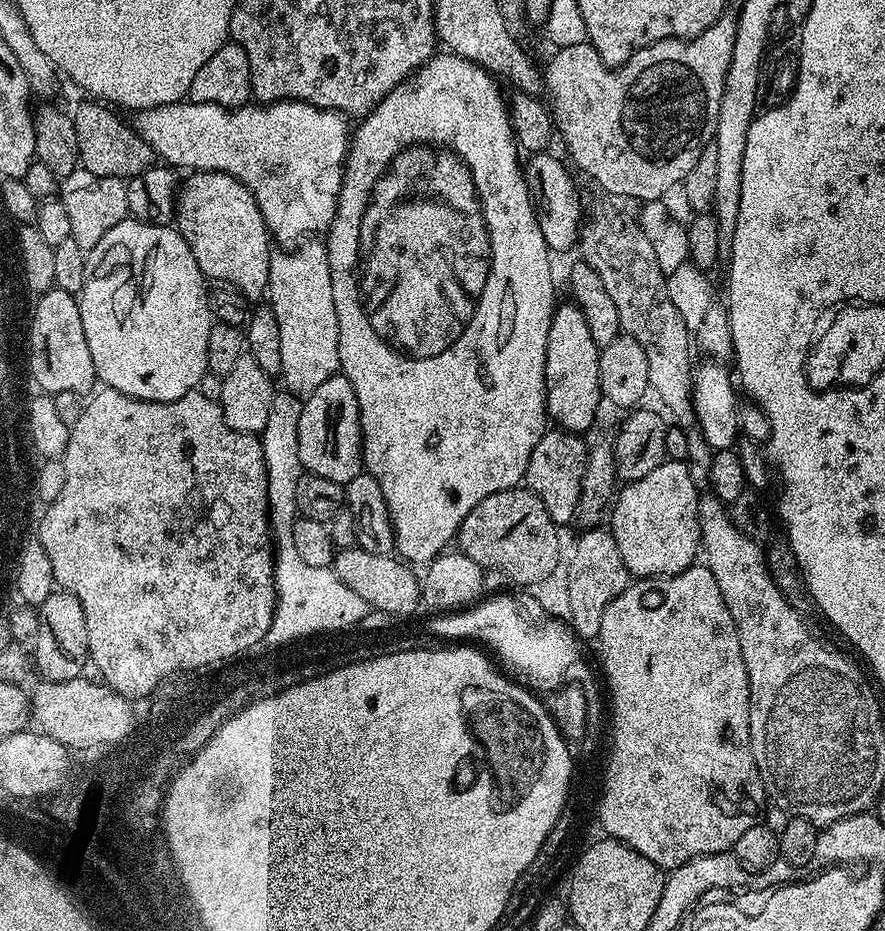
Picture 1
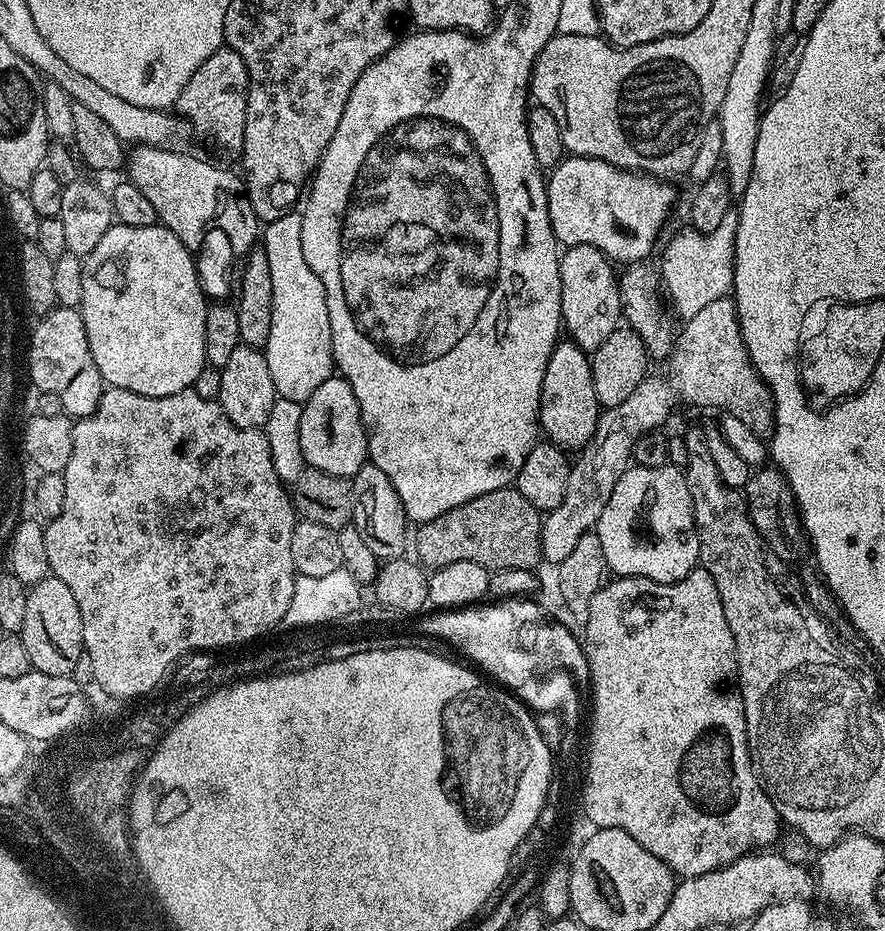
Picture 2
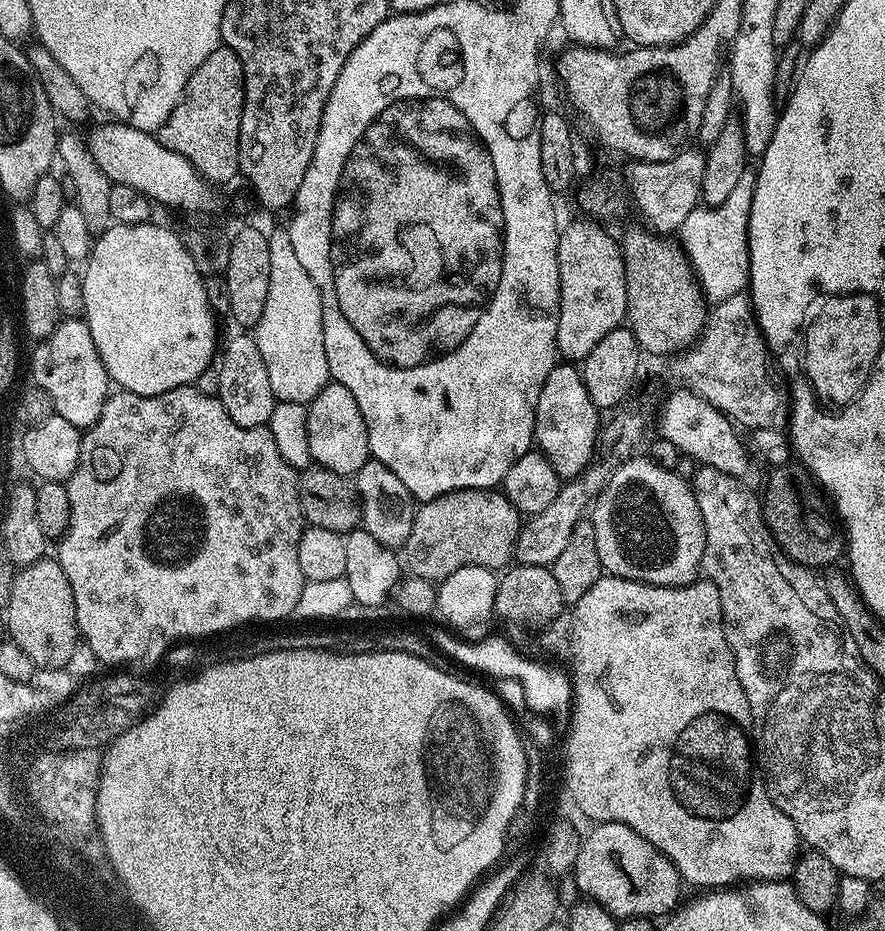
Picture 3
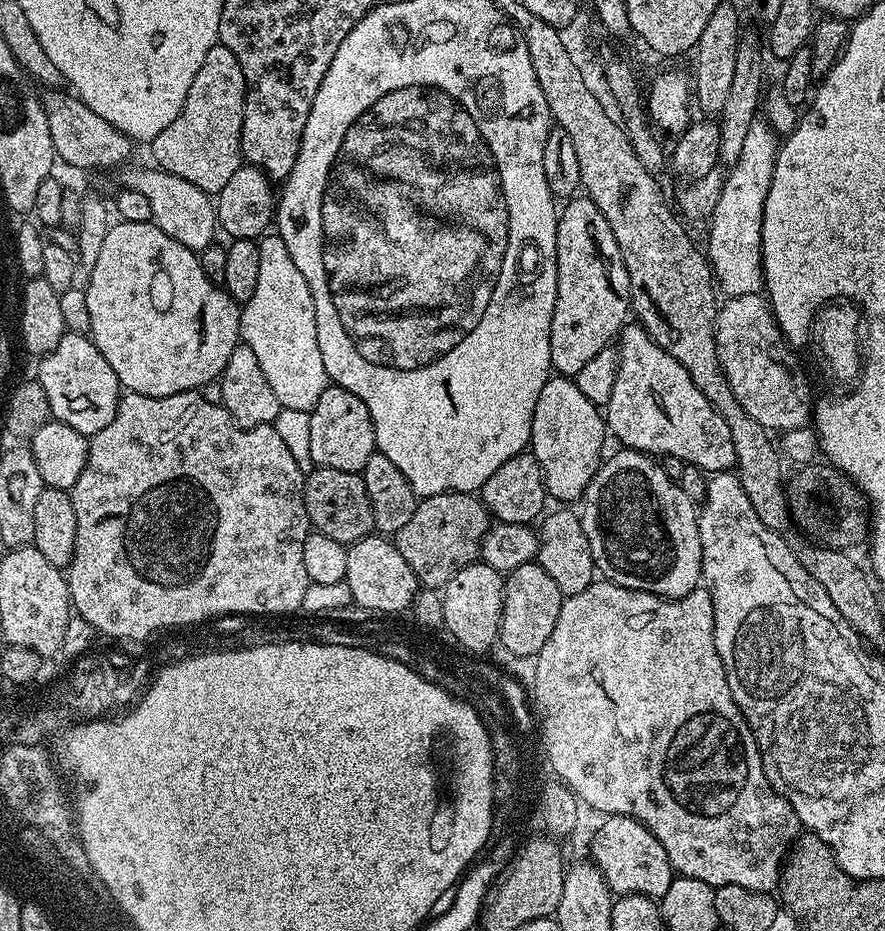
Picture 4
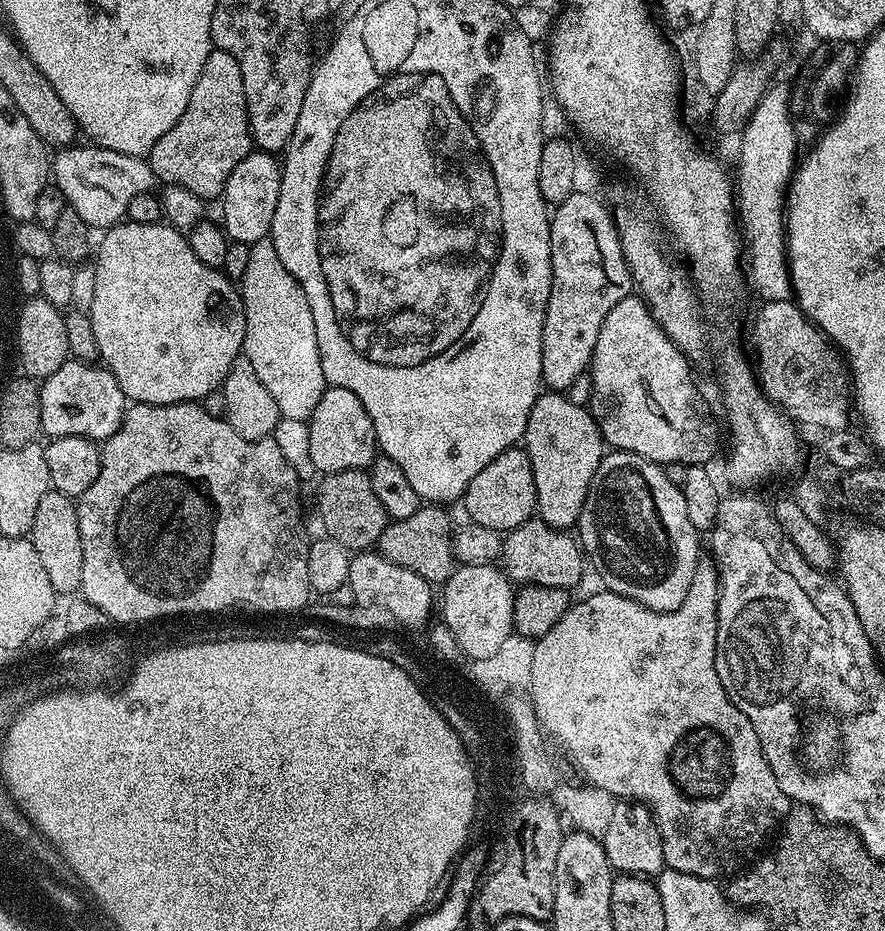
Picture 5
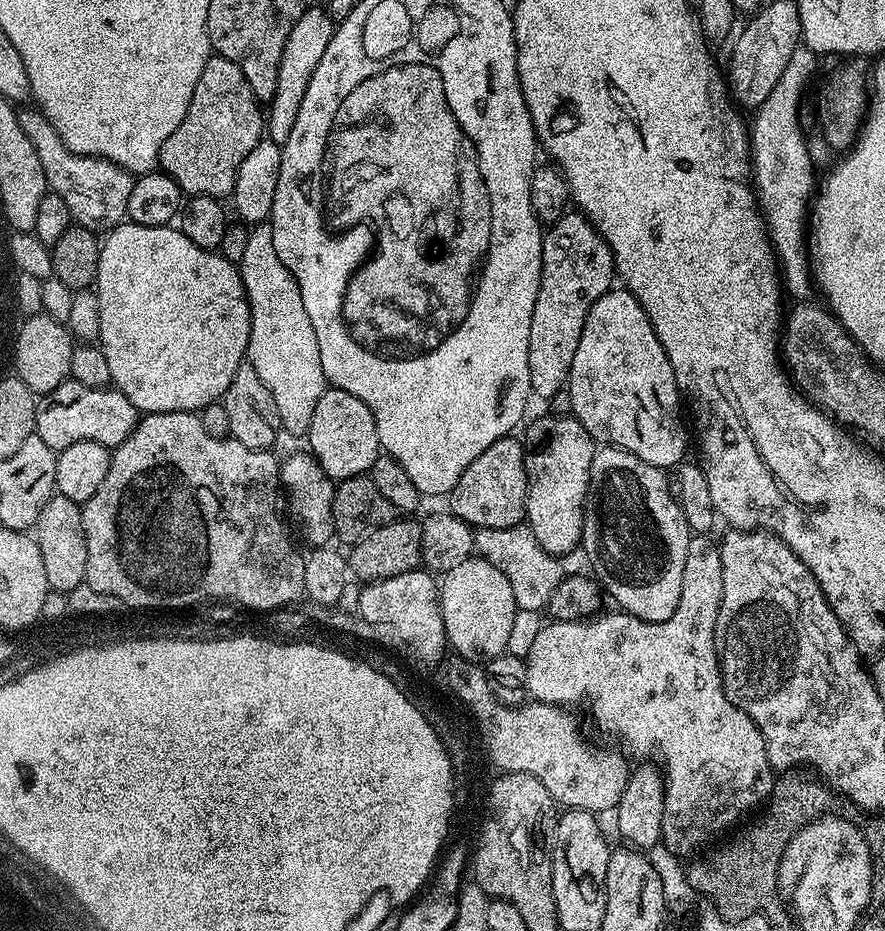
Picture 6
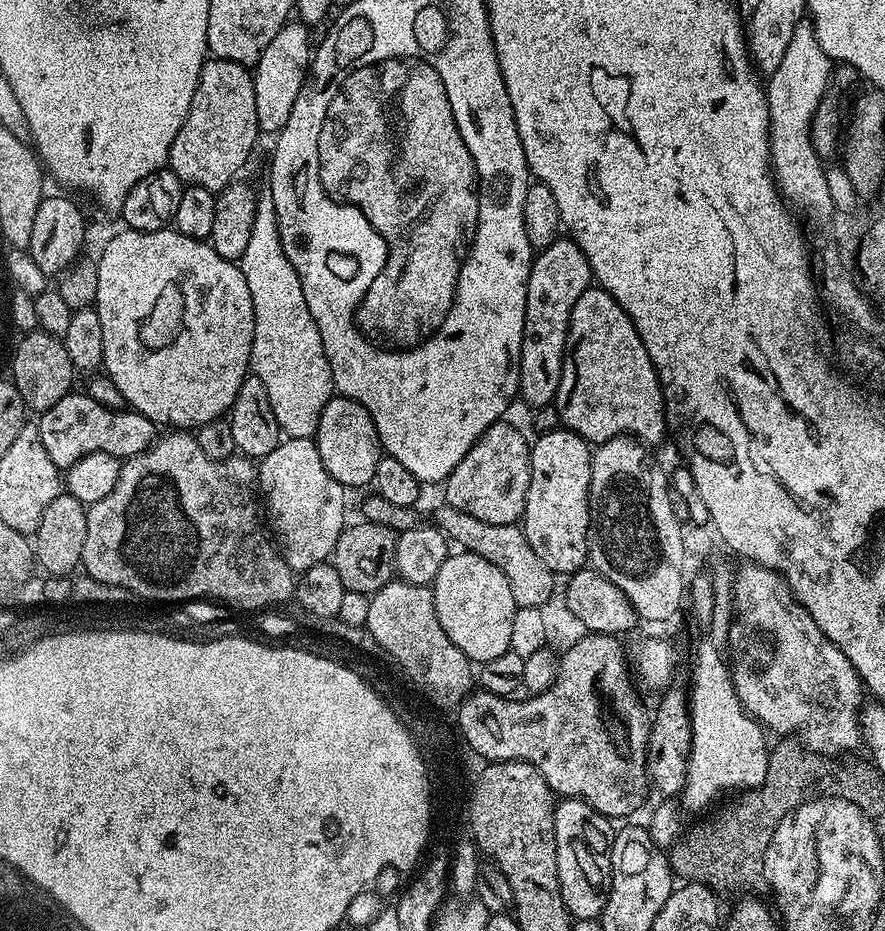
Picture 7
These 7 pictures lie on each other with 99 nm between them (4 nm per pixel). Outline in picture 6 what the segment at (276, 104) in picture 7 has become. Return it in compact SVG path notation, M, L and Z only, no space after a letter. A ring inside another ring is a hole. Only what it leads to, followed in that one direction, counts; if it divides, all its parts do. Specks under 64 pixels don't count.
M318 4L304 11L302 18L291 28L279 62L275 94L269 101L268 107L270 108L267 107L266 110L265 131L267 137L274 143L282 146L286 138L290 136L302 98L305 97L306 87L309 86L310 78L313 77L314 70L318 68L335 29L336 26L331 21L327 9L321 5L319 7Z

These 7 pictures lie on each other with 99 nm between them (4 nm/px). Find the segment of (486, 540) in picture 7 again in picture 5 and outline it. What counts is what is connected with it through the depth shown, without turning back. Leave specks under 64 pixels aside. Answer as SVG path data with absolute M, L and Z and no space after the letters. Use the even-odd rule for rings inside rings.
M539 518L527 520L507 533L502 540L502 564L508 579L520 586L537 584L547 588L575 589L584 572L584 564L586 568L586 557L577 537L568 535L572 534L550 528L545 520Z

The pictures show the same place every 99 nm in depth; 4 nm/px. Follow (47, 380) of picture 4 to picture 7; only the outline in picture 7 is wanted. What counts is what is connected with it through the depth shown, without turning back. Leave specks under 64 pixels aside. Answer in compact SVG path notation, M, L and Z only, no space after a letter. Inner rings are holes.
M79 390L69 392L54 402L54 406L39 413L38 427L42 434L42 446L46 446L46 454L50 454L54 466L61 470L74 466L78 458L99 452L121 458L137 456L139 452L151 448L158 436L157 425L140 412L106 410L106 406L98 406L94 398Z

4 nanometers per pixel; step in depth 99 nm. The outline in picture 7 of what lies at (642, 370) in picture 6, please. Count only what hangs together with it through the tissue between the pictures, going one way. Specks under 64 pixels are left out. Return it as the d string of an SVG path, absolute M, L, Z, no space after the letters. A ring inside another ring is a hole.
M602 287L588 288L574 302L568 323L568 351L554 403L561 425L592 446L615 436L631 436L653 446L668 432L656 367L642 346L636 324Z

